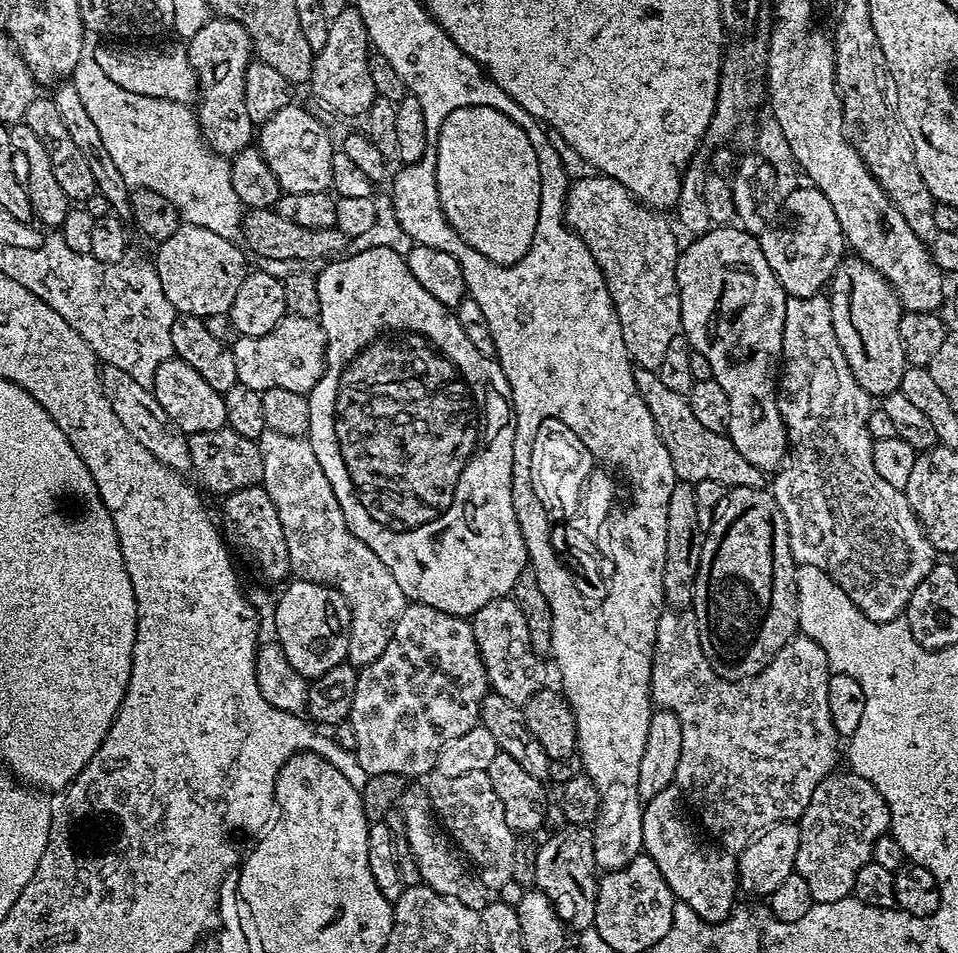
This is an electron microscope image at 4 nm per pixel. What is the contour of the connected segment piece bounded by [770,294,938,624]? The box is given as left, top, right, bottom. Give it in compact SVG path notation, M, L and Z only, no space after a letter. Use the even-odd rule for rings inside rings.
M827 295L788 296L788 301L786 302L786 322L782 326L782 350L780 351L780 358L782 361L782 371L778 376L776 401L778 402L778 410L782 414L784 429L788 432L790 464L792 460L792 468L784 466L775 473L775 476L777 475L776 481L772 485L770 484L770 491L782 510L782 518L786 518L792 556L796 559L797 565L809 564L810 566L818 566L818 570L822 570L830 579L835 580L836 585L842 590L846 590L848 597L860 607L862 614L866 614L866 618L870 618L879 624L887 620L895 620L905 611L915 587L926 578L926 574L930 573L938 553L932 547L932 543L926 538L924 528L918 522L918 518L914 514L910 502L904 497L903 491L890 486L890 482L883 480L878 475L878 470L874 470L874 454L872 453L874 435L872 436L871 430L868 429L868 419L872 416L872 403L874 403L874 400L869 392L862 390L862 386L858 386L858 382L846 362L846 354L842 354L842 346L838 346L838 334L834 334L832 302Z

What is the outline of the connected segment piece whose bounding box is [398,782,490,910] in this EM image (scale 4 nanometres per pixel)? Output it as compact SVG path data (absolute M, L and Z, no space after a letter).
M420 782L409 783L398 807L406 822L406 838L410 842L410 850L414 850L414 862L418 862L421 881L438 894L454 898L466 906L477 910L486 907L490 899L488 887L475 871L470 870L461 853L454 847L453 841L446 835L440 821L436 819L436 811L432 809L427 787Z

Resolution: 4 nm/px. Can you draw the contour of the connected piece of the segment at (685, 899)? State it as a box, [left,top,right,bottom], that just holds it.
[643,786,737,924]

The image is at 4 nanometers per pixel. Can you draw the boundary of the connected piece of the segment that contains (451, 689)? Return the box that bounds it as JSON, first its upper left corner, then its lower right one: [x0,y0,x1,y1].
[347,604,490,777]

